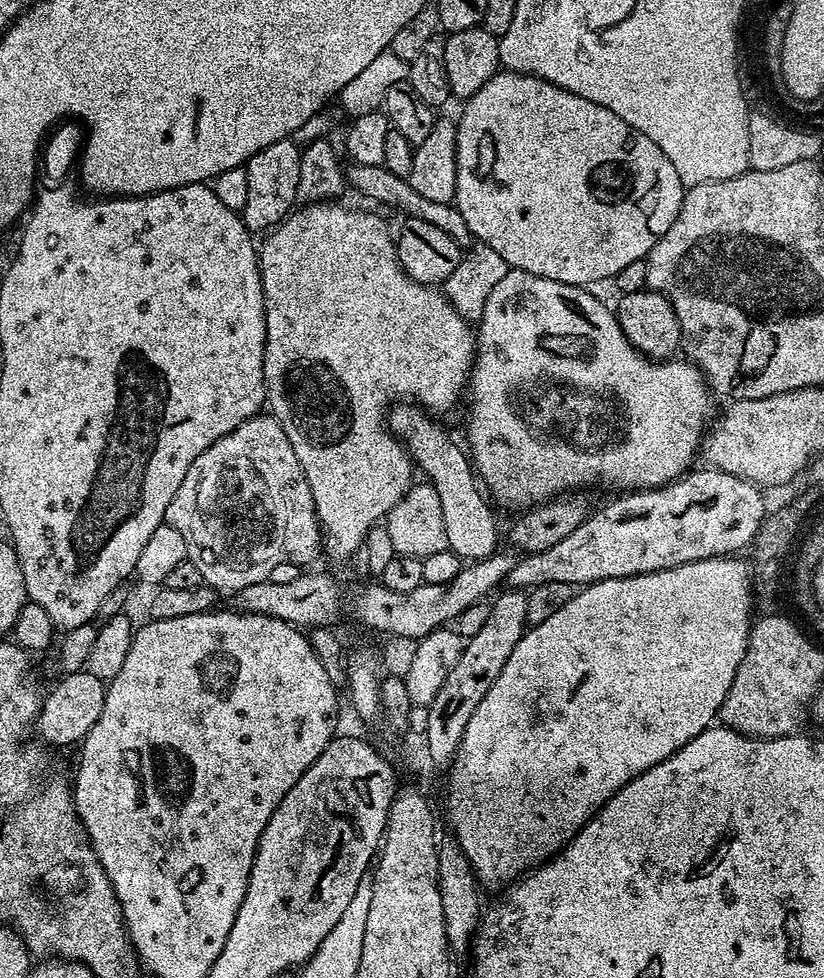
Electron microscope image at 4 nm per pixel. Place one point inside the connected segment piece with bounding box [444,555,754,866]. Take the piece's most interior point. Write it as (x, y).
(631, 669)

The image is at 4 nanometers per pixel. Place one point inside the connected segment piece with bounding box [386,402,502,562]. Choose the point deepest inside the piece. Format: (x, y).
(471, 533)

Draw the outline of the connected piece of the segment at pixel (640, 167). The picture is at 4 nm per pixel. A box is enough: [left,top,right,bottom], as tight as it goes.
[455,70,686,286]

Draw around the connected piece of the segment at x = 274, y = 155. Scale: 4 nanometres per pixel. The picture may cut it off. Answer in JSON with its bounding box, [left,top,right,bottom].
[242,138,302,234]

